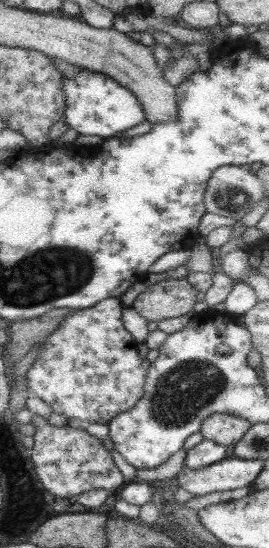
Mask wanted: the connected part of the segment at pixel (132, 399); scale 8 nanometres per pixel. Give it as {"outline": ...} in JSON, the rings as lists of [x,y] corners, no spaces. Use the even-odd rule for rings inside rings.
{"outline":[[[107,297],[89,308],[73,309],[66,314],[60,320],[61,324],[40,343],[39,354],[26,372],[26,388],[30,395],[43,400],[54,414],[67,419],[73,418],[84,425],[107,425],[115,415],[129,410],[143,394],[143,385],[146,383],[145,377],[151,362],[139,356],[137,342],[122,325],[123,307],[119,298]]]}

